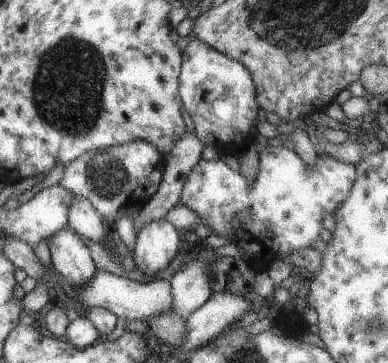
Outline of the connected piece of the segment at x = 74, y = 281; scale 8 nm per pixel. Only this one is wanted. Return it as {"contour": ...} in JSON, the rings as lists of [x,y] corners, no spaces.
{"contour":[[[67,225],[48,237],[53,269],[74,287],[86,284],[97,271],[82,237]]]}

